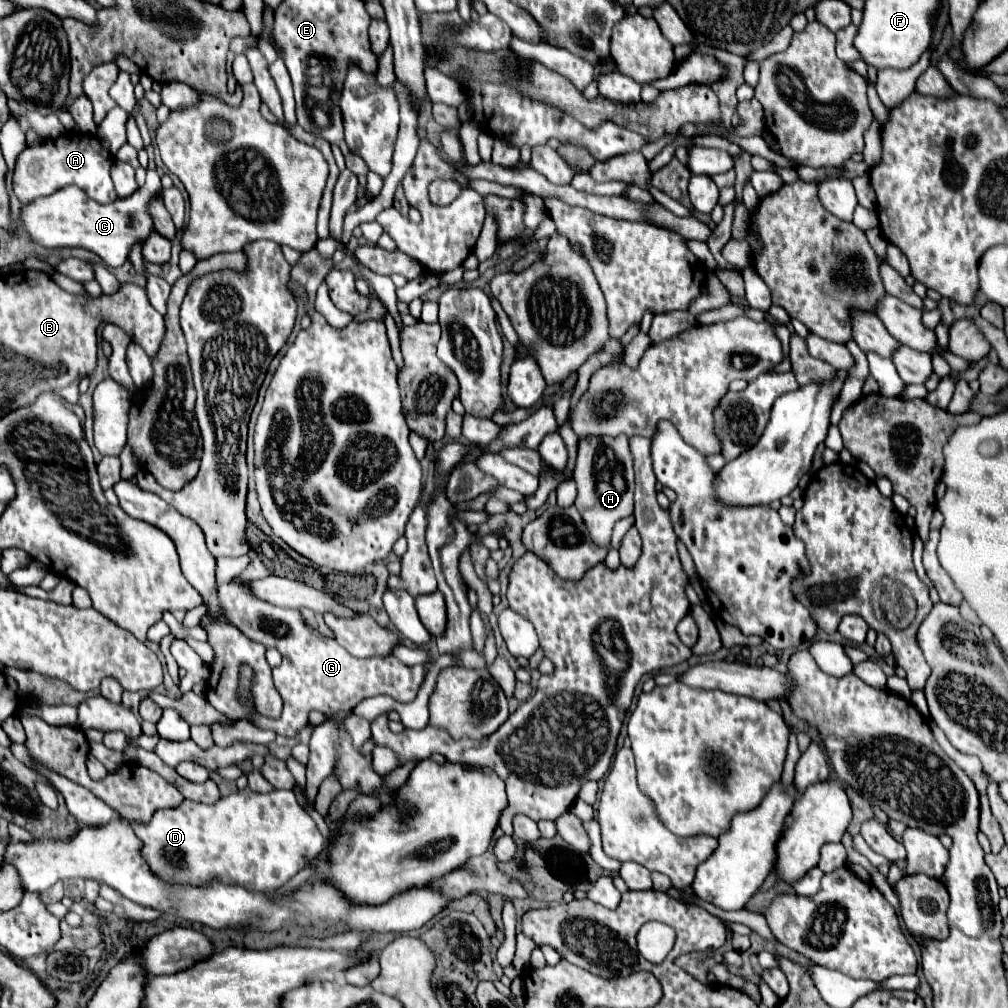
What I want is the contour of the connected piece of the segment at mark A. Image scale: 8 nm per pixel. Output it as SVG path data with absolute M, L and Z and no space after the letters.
M68 132L56 140L46 140L40 142L38 146L20 152L14 170L14 194L22 204L28 204L40 196L50 196L56 190L74 184L82 188L96 202L106 204L118 198L110 178L112 162L114 162L112 154L108 154L108 150L100 146L100 140L96 136L82 134L82 132L80 134Z

